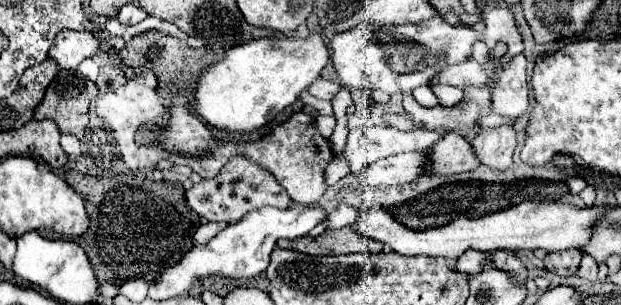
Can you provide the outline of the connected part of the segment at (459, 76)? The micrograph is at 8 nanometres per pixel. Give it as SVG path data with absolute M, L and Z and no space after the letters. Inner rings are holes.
M472 59L472 61L466 61L466 63L460 63L460 65L452 65L452 67L446 67L442 69L440 73L434 75L438 83L442 85L454 85L454 87L478 87L480 83L486 83L488 77L486 73L482 71L482 67Z

